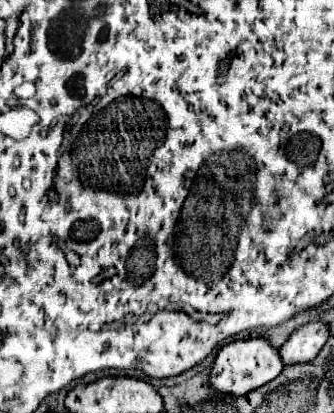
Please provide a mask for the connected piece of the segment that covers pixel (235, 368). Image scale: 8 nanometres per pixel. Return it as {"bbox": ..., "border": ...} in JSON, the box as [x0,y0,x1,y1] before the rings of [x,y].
{"bbox":[209,339,283,397],"border":[[[249,339],[249,341],[233,341],[219,349],[215,363],[209,373],[209,383],[213,391],[227,393],[231,397],[241,397],[253,389],[263,387],[273,381],[283,371],[283,363],[279,351],[271,347],[265,339]]]}

